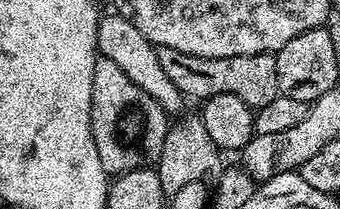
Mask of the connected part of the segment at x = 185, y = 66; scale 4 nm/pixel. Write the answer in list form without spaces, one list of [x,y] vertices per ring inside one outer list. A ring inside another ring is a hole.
[[[157,47],[158,62],[163,72],[189,100],[203,101],[218,93],[234,93],[253,109],[258,109],[280,94],[276,56],[272,53],[254,53],[242,57],[194,57],[178,53],[178,49]]]

